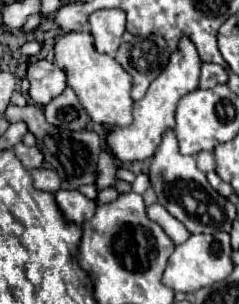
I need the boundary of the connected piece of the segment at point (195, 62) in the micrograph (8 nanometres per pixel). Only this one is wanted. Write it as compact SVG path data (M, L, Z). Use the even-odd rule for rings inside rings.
M181 37L177 49L171 53L167 67L163 69L163 73L149 85L147 93L143 99L135 101L133 105L133 123L125 129L113 129L107 137L107 147L109 151L123 163L127 161L143 161L153 157L161 135L165 133L165 129L173 129L175 127L175 109L177 109L177 101L195 91L199 85L199 71L201 71L201 59L199 53L193 45L193 41L189 37Z

